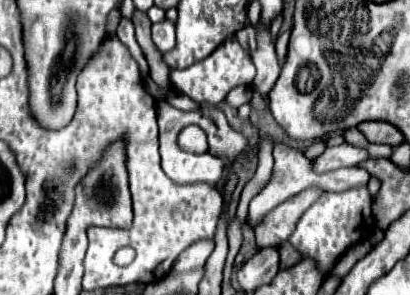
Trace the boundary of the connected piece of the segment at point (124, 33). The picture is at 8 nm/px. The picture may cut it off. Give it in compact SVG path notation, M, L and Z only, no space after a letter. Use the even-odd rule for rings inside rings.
M122 17L122 19L120 19L120 23L118 23L118 29L116 29L116 35L118 35L118 39L120 39L124 45L128 45L130 53L134 55L134 59L136 59L136 61L138 61L138 65L140 65L142 75L146 75L146 73L148 73L148 63L146 63L146 59L144 59L144 53L142 53L140 45L136 43L132 21L130 21L130 19L126 19L126 17Z

